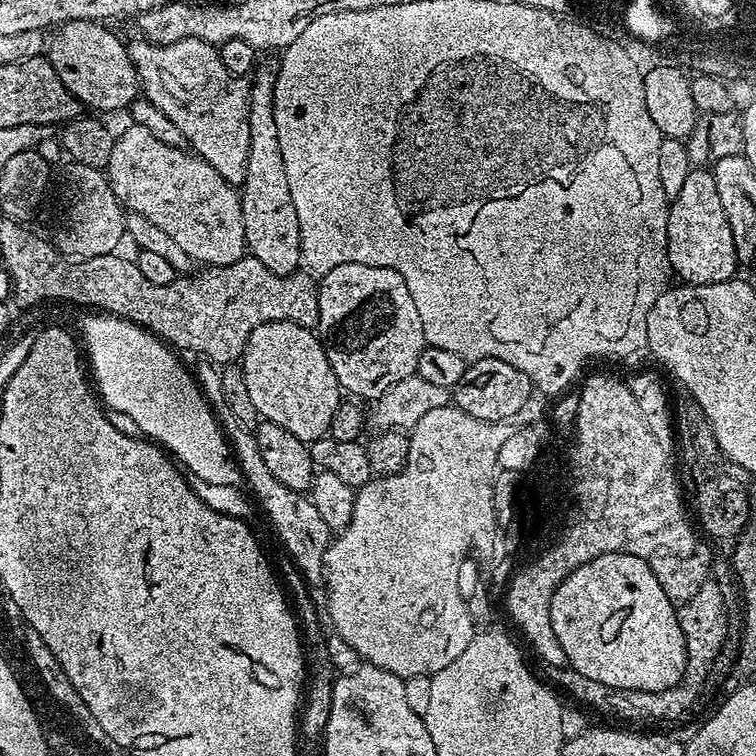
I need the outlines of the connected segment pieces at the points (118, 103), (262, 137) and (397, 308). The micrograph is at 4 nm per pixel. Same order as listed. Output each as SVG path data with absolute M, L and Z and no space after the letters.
M94 20L66 22L55 33L57 36L53 40L51 37L46 44L46 59L54 66L58 78L62 78L81 105L88 107L89 104L97 108L92 109L97 113L127 109L141 91L129 45L123 44L108 28L111 27Z
M268 72L255 73L256 85L253 83L250 88L248 97L248 121L250 122L250 154L248 155L248 173L244 175L244 183L242 185L242 222L244 223L244 243L247 251L254 258L258 258L258 262L262 262L264 266L271 272L279 276L291 276L297 271L302 264L302 233L298 226L298 210L294 206L294 198L290 198L290 182L286 182L286 162L282 162L282 150L278 146L278 126L274 122L274 86L276 85L277 77L272 76Z
M350 262L323 273L318 287L318 335L341 389L349 397L365 396L368 402L375 402L396 383L416 375L418 358L426 346L424 327L402 274Z

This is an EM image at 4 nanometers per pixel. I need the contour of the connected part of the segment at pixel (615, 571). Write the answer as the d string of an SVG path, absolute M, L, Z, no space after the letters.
M603 553L578 566L553 594L550 620L570 667L586 674L586 678L594 678L594 682L615 688L661 692L674 687L684 676L686 646L684 632L679 628L677 605L666 598L666 590L658 586L658 578L645 557Z

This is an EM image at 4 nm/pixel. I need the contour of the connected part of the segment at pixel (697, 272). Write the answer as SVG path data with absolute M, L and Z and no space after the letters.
M704 166L693 167L690 174L686 174L686 182L682 186L682 190L678 190L676 196L671 197L670 207L668 210L668 225L666 226L666 238L668 239L668 266L673 273L680 275L681 281L690 284L713 284L714 282L722 282L723 280L733 279L737 275L738 261L736 251L734 250L734 234L730 234L730 222L726 222L726 210L722 210L722 198L718 194L718 186L714 183L711 171Z

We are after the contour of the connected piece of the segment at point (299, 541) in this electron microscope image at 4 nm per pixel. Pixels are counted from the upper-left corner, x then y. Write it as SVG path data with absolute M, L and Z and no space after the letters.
M200 362L196 372L194 368L194 376L198 381L200 391L204 393L209 405L214 406L215 415L222 421L222 427L230 441L230 447L239 463L243 483L245 485L248 483L247 491L254 497L259 511L261 508L268 515L268 520L272 523L277 538L284 543L289 558L296 563L295 571L303 576L309 585L323 585L326 580L324 559L330 543L330 533L326 522L322 522L318 510L305 493L290 490L290 486L282 486L282 482L278 482L278 478L274 478L274 474L270 474L270 469L266 467L262 454L258 454L255 431L251 427L242 426L240 420L234 418L230 406L224 400L220 368L211 362Z

